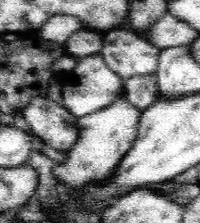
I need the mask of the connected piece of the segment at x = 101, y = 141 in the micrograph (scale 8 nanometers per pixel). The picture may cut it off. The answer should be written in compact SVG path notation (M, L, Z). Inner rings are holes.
M126 94L103 109L82 116L79 122L79 134L72 148L67 151L67 159L63 163L55 162L54 175L69 189L74 196L82 196L92 186L108 186L108 182L116 176L115 172L122 165L122 160L132 148L139 131L141 110L127 99Z

